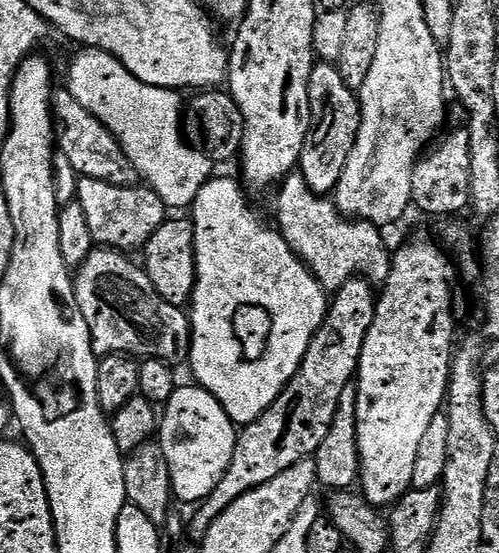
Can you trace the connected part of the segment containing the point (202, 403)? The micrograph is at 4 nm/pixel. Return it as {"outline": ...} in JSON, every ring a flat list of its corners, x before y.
{"outline":[[178,385,168,402,159,422,161,456,171,472,173,496,179,501,196,505,210,495,221,482,233,461,238,427,224,404,205,387]]}

